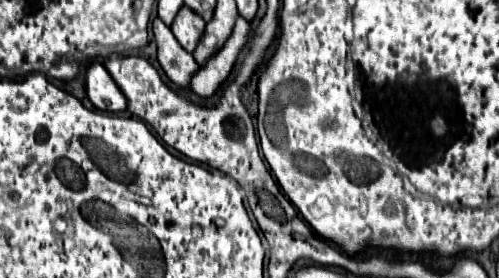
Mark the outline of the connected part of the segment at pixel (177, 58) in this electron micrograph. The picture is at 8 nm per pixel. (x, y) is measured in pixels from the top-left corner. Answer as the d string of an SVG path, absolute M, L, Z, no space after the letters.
M160 18L154 20L152 28L154 28L156 44L158 44L158 62L162 70L166 72L170 82L174 82L178 88L190 90L190 76L194 76L194 68L198 68L194 56L188 54L178 44L172 30Z

